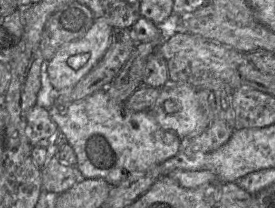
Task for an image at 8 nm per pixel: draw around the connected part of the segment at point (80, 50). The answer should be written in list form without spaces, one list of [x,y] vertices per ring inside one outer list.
[[[103,19],[94,20],[87,33],[71,41],[57,50],[51,60],[47,62],[47,76],[49,84],[57,92],[70,91],[84,78],[100,60],[110,45],[113,27]]]

